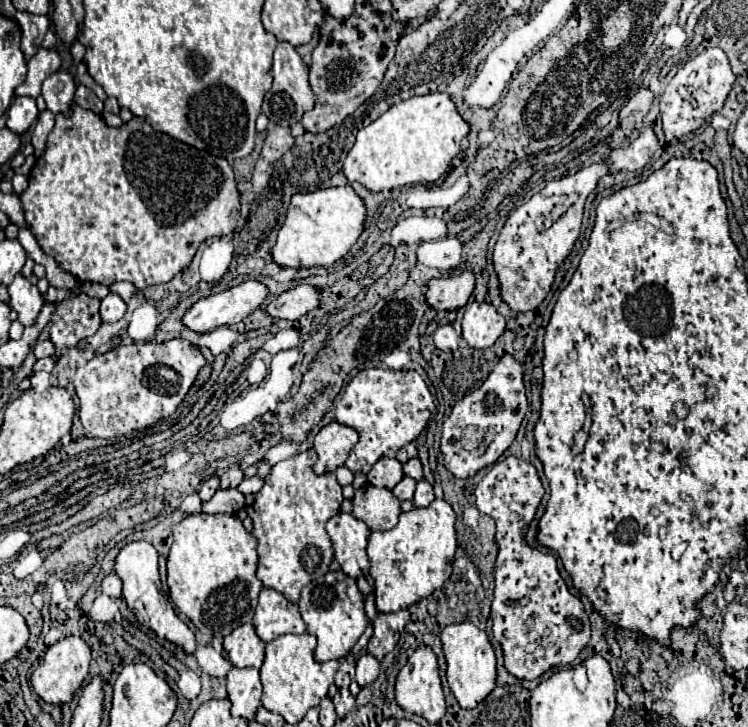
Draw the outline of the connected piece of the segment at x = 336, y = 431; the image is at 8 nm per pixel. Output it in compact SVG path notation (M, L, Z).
M330 422L314 438L314 450L318 462L314 464L316 474L334 472L338 466L344 466L352 446L358 442L358 432L350 426Z

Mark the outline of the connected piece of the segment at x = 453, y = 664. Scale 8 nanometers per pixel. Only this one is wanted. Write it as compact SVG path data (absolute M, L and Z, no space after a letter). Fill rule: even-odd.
M472 622L450 624L440 632L442 652L446 656L446 680L462 708L476 708L492 690L496 682L496 656L484 630Z

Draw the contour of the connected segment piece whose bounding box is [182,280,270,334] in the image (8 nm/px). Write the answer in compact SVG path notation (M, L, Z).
M244 280L224 292L198 300L182 318L182 322L204 334L218 326L230 326L244 320L268 298L268 288L258 280Z

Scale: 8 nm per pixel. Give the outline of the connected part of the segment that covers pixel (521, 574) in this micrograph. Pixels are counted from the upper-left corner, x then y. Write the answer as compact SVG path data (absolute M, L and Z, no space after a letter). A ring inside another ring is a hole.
M506 456L478 482L476 506L482 514L496 520L498 558L494 570L494 600L492 600L492 634L504 650L504 668L518 680L536 680L554 666L574 662L580 650L590 640L590 622L584 614L580 598L568 592L566 582L558 572L552 554L538 552L524 542L524 526L534 520L536 508L544 496L544 486L536 468L522 458ZM538 642L536 650L526 652L526 646Z

